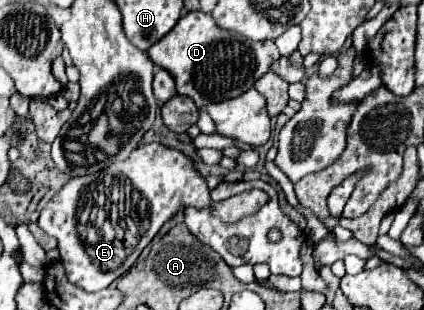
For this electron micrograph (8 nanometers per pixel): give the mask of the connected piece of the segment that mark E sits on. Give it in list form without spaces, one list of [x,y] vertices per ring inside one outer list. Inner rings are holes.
[[[148,143],[132,151],[126,161],[112,163],[96,175],[70,179],[40,211],[38,225],[58,239],[60,259],[68,281],[86,291],[100,291],[134,265],[160,227],[180,209],[210,209],[214,217],[234,225],[256,213],[268,199],[268,193],[250,189],[224,201],[212,201],[206,179],[186,153],[162,143]]]

